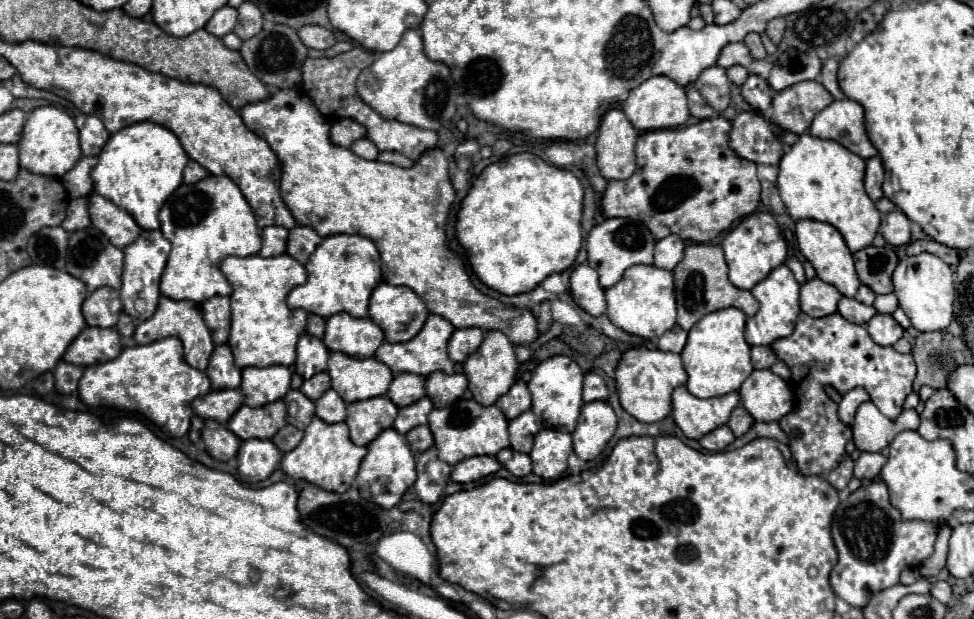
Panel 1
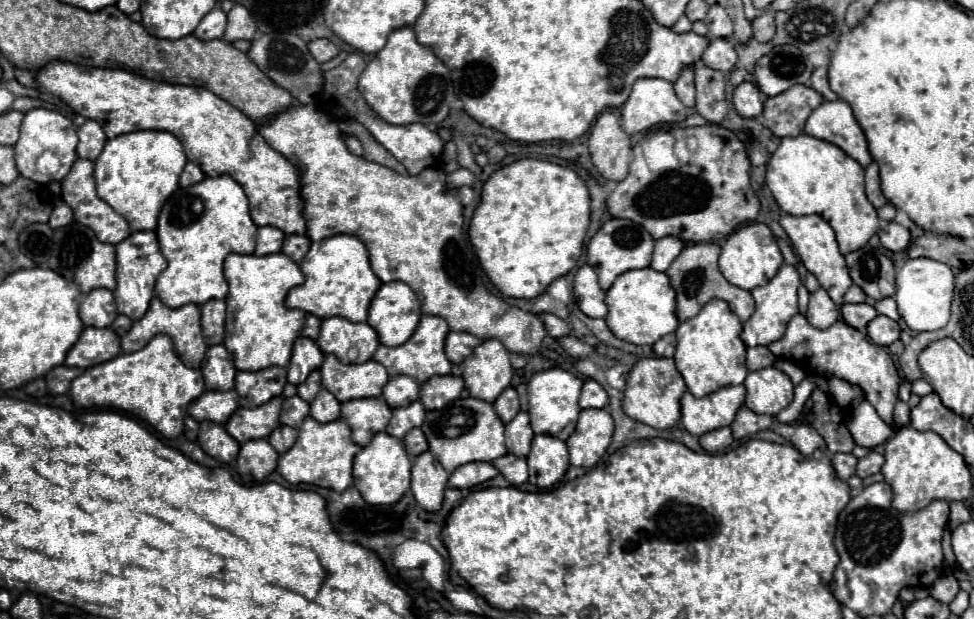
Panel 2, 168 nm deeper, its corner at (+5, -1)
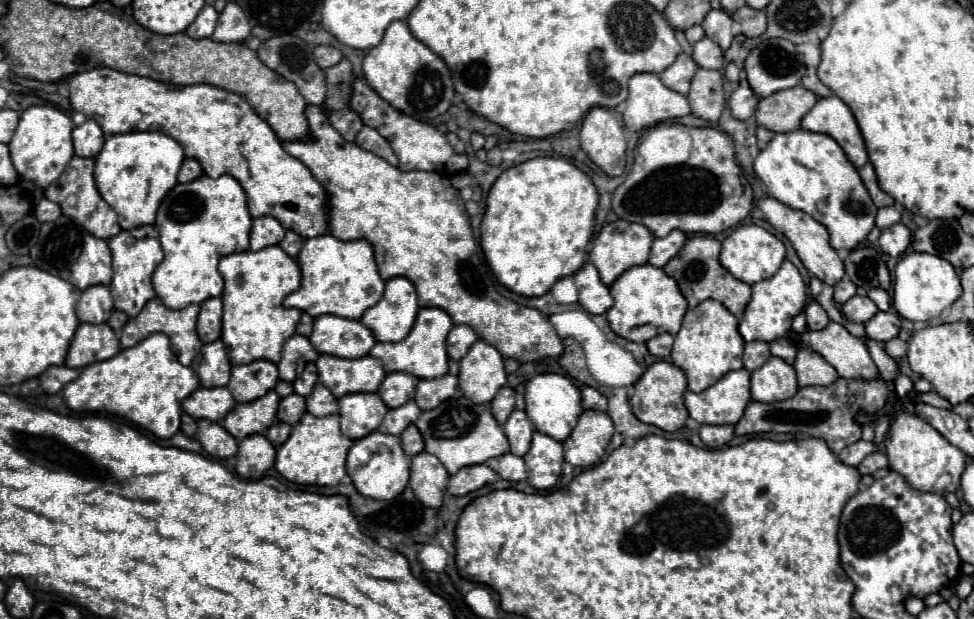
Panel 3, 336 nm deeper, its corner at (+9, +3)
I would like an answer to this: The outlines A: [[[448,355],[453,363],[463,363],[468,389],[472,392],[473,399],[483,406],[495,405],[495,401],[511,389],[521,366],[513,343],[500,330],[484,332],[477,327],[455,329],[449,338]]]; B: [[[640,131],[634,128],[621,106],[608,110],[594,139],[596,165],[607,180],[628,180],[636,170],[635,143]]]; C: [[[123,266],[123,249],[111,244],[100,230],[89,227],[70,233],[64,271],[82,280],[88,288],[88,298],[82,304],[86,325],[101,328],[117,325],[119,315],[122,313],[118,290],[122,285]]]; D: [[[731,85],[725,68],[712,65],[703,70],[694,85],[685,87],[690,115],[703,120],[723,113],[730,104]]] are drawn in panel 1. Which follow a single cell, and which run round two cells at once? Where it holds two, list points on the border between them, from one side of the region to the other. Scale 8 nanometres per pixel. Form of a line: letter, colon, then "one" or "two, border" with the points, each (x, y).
A: two, border (485, 332), (482, 342), (463, 363)
B: one
C: two, border (117, 291), (112, 287), (102, 286), (96, 287), (89, 294)
D: two, border (694, 85), (693, 87), (696, 91), (716, 114)

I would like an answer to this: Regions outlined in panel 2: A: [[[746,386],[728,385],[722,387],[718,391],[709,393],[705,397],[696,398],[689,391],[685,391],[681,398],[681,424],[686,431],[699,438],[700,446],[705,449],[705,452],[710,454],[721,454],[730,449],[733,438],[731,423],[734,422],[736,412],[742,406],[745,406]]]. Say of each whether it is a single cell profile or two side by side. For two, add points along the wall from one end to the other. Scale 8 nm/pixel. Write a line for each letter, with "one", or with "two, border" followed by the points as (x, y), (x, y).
A: two, border (730, 426), (726, 425), (708, 430), (699, 438)

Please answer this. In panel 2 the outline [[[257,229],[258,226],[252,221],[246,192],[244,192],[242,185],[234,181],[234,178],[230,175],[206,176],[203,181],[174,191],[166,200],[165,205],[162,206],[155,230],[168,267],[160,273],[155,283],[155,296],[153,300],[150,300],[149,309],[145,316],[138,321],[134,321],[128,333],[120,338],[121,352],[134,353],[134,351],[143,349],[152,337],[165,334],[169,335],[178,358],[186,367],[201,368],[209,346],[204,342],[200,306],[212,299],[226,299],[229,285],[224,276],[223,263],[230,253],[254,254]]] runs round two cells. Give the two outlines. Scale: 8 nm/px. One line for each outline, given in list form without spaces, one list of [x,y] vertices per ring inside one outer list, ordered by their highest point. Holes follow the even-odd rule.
[[[230,175],[206,176],[203,181],[190,187],[178,188],[162,206],[155,230],[168,263],[155,283],[155,296],[172,309],[179,309],[190,303],[201,306],[212,299],[226,299],[229,285],[224,276],[223,263],[230,253],[254,254],[257,229],[258,226],[252,221],[246,192]]]
[[[154,296],[153,300],[150,300],[149,309],[146,311],[145,316],[138,321],[134,321],[128,333],[120,338],[121,352],[134,353],[134,351],[143,349],[152,337],[159,334],[169,335],[174,344],[175,352],[178,354],[178,358],[180,358],[186,367],[193,369],[201,368],[206,350],[208,350],[209,346],[204,342],[199,305],[190,303],[179,307],[179,309],[172,309],[164,305],[158,297]]]

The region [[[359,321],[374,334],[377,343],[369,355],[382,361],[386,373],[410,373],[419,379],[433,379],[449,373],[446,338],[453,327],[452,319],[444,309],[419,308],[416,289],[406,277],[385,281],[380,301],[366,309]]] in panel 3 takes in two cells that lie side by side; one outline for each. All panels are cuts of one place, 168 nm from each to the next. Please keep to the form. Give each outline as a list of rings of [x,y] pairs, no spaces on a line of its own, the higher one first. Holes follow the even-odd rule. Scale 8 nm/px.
[[[406,277],[385,281],[380,301],[363,313],[362,325],[374,334],[377,342],[402,341],[410,333],[419,311],[417,292]]]
[[[419,308],[414,325],[405,339],[396,343],[377,342],[370,350],[369,355],[382,361],[386,373],[410,373],[410,375],[414,375],[419,379],[442,377],[442,375],[449,373],[446,338],[452,327],[452,319],[444,309]]]

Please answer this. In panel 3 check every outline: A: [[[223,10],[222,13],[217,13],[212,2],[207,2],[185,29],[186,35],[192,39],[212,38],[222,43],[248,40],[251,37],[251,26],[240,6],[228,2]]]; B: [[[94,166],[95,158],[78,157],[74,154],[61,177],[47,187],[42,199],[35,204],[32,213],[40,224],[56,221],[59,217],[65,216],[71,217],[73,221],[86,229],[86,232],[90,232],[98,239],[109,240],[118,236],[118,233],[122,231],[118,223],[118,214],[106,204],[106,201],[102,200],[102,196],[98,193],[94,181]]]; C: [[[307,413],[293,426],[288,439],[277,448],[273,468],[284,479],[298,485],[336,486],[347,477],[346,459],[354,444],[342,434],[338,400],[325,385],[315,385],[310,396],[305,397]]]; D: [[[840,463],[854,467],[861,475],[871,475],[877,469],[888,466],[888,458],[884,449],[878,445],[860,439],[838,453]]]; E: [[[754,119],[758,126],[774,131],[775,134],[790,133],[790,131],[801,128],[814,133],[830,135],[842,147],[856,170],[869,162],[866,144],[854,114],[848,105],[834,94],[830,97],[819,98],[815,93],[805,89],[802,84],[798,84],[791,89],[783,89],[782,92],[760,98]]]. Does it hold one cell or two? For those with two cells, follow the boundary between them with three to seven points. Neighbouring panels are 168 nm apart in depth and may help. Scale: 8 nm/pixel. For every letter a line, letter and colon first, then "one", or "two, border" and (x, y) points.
A: two, border (219, 13), (211, 34), (212, 37)
B: two, border (43, 196), (53, 200), (59, 206), (63, 215)
C: two, border (307, 412), (315, 416), (336, 414)
D: two, border (878, 448), (868, 453), (854, 467)
E: two, border (819, 98), (802, 117), (801, 127)

